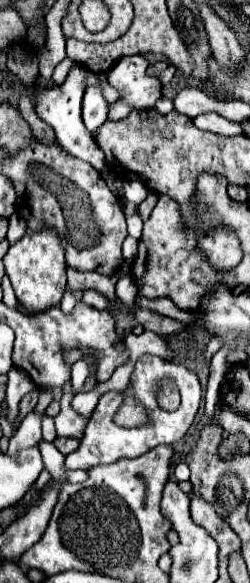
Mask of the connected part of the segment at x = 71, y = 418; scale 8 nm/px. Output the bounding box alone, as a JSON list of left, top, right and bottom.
[54,385,88,439]

